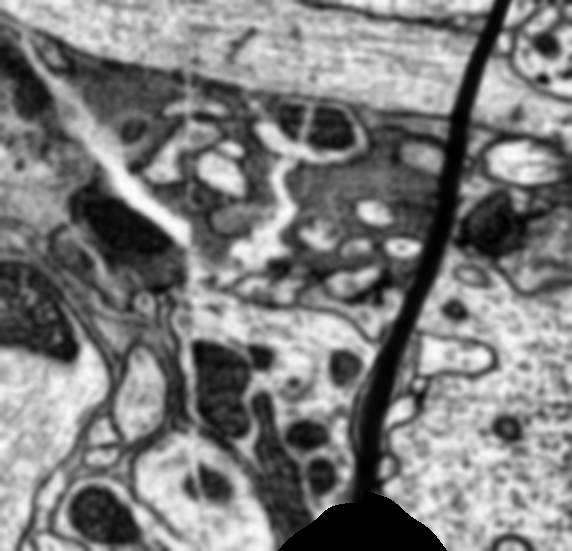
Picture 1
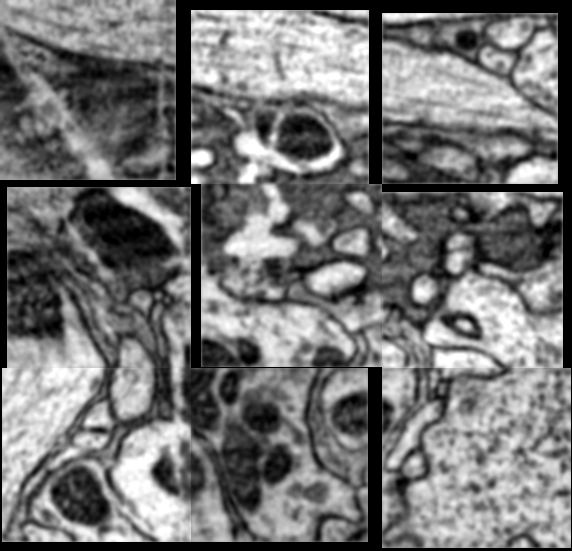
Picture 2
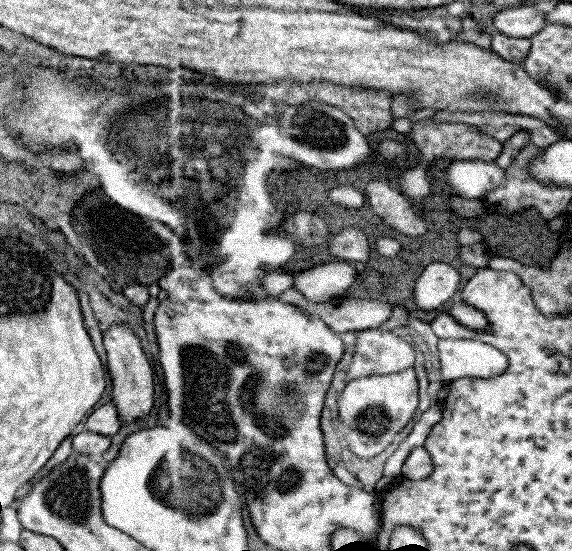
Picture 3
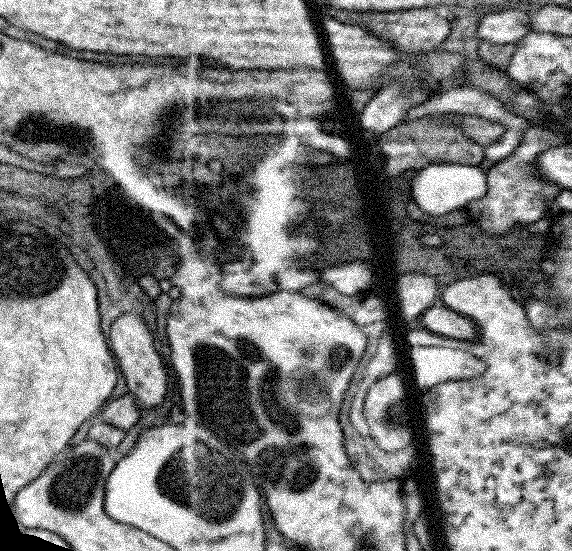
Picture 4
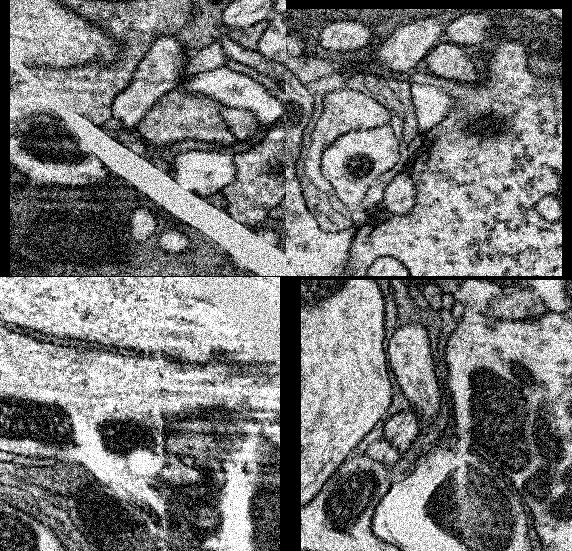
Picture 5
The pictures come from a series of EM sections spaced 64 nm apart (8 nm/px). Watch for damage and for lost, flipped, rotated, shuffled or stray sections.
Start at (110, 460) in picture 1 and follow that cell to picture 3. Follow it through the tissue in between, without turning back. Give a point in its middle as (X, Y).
(89, 444)

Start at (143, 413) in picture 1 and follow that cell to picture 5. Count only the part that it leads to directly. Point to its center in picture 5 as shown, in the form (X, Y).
(410, 352)

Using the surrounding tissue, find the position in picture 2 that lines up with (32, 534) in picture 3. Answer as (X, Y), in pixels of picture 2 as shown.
(34, 525)

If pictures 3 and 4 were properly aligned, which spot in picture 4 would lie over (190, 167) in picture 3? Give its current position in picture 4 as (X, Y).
(202, 163)

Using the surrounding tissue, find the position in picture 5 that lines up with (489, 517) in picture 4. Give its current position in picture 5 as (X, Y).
(498, 255)

